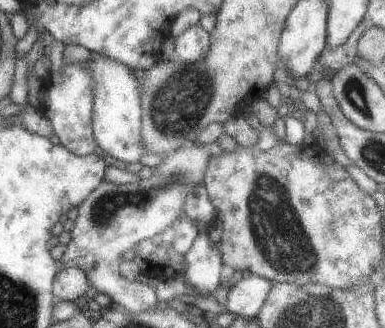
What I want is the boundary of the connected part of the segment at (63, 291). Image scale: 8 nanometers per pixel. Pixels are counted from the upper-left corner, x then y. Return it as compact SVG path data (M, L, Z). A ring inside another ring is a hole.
M62 267L57 271L51 284L54 302L82 302L89 284L85 272L80 267Z

